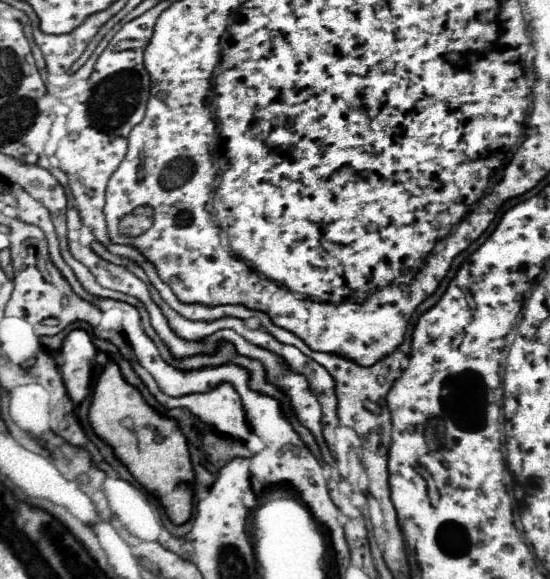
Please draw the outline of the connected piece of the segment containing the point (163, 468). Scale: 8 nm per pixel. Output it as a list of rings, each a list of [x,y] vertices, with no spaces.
[[[109,360],[93,388],[89,422],[97,436],[101,436],[107,444],[113,446],[117,458],[129,468],[135,480],[149,492],[159,496],[161,506],[169,514],[175,524],[183,524],[191,516],[193,508],[193,488],[195,476],[189,458],[187,438],[179,430],[179,424],[153,410],[141,392],[131,386],[117,366],[117,362]]]

